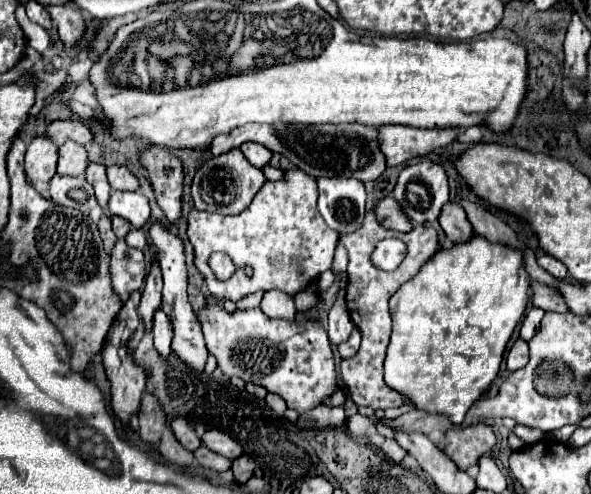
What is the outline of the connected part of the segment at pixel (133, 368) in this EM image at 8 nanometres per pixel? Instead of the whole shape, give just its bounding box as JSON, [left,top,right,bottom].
[102,291,146,423]

